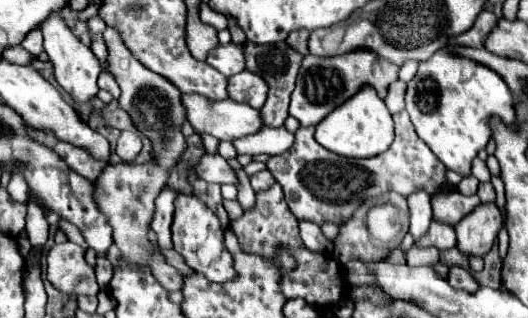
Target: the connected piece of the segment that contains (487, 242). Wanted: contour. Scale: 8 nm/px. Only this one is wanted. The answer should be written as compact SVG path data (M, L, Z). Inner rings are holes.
M479 205L473 213L465 215L457 225L455 225L455 235L457 235L457 249L471 257L485 257L493 241L501 229L501 211L497 205Z

